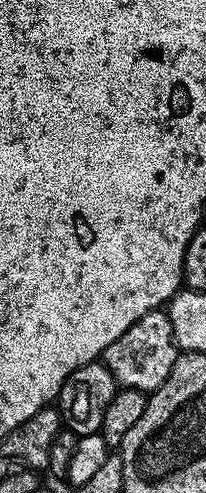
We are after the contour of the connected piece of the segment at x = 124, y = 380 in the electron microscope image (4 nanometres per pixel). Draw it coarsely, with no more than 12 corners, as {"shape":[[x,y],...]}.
{"shape":[[156,309],[105,349],[118,386],[160,387],[178,356]]}

